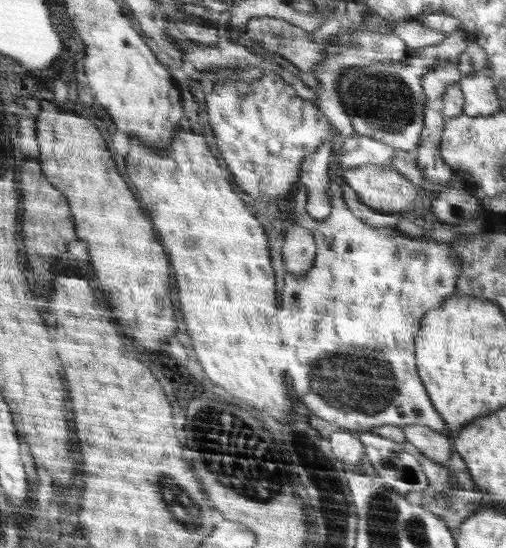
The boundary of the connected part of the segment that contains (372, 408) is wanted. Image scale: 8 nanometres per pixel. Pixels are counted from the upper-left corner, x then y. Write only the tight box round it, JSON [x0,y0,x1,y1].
[283,177,461,433]

